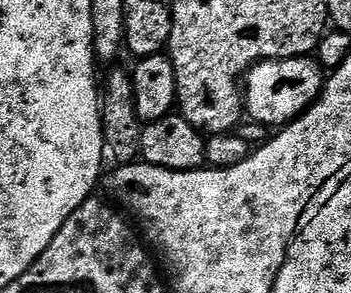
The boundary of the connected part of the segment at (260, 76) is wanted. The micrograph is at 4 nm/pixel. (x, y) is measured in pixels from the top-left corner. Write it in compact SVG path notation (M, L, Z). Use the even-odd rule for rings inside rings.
M317 58L263 59L244 76L245 114L268 128L281 129L300 118L317 101L323 82L324 68Z

